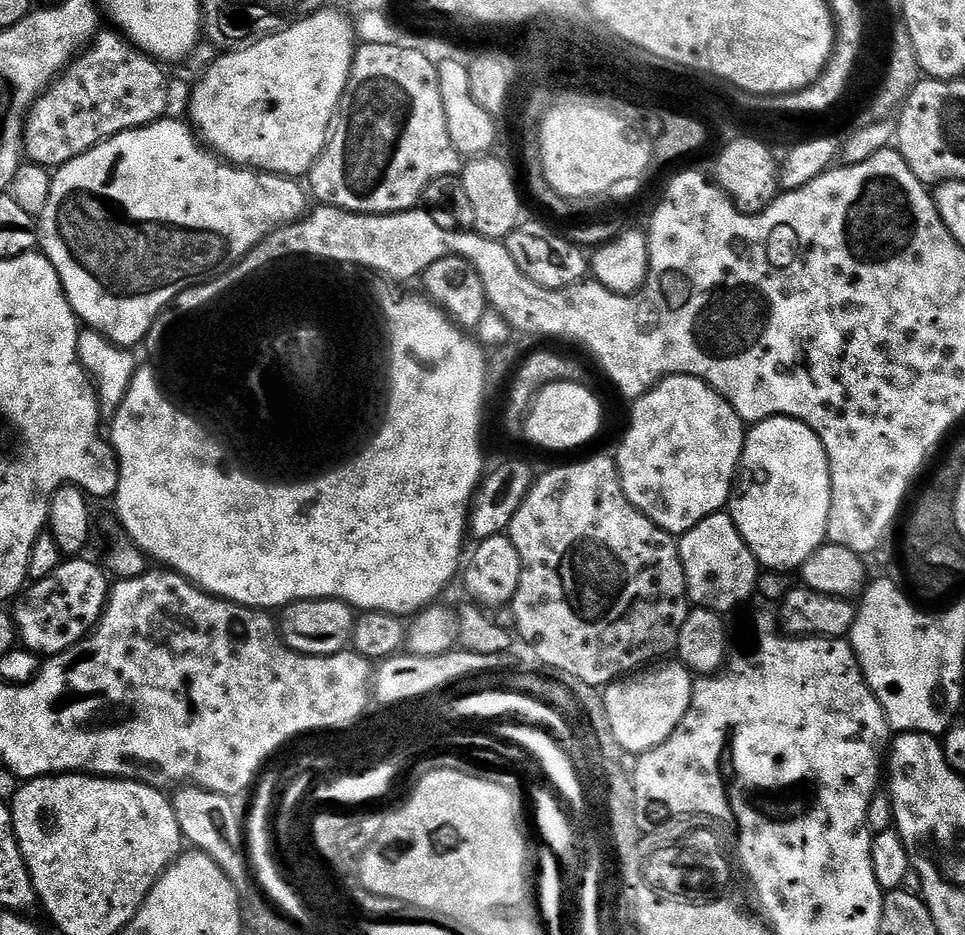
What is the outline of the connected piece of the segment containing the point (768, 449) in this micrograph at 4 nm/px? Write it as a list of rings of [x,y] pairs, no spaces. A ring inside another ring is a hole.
[[[771,416],[769,420],[759,420],[747,429],[744,438],[744,452],[740,455],[740,471],[734,485],[734,491],[730,497],[730,515],[734,526],[738,526],[738,534],[746,542],[746,546],[756,556],[757,565],[773,572],[788,572],[796,568],[803,569],[804,563],[811,558],[819,548],[828,540],[828,523],[830,522],[830,510],[832,509],[832,475],[830,474],[830,462],[818,434],[810,430],[802,421],[789,416]]]

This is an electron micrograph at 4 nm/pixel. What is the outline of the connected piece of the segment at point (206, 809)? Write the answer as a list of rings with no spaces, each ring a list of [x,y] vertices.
[[[184,786],[180,794],[172,800],[176,811],[180,833],[195,851],[206,853],[237,886],[247,885],[250,880],[250,860],[246,855],[246,824],[240,821],[237,801],[217,792],[206,792],[203,788]]]

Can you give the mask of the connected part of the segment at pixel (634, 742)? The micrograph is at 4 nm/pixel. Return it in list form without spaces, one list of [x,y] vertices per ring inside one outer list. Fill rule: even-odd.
[[[683,666],[675,667],[640,670],[615,680],[603,689],[606,714],[620,750],[646,753],[666,742],[682,722],[692,701],[694,676]]]

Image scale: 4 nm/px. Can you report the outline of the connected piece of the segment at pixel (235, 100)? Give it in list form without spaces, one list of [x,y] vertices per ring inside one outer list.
[[[321,10],[313,12],[311,16],[304,17],[296,24],[290,24],[280,32],[273,32],[270,36],[261,36],[245,43],[237,52],[228,52],[225,56],[220,56],[204,72],[204,77],[196,84],[196,89],[192,92],[192,101],[188,104],[188,116],[191,127],[198,133],[201,141],[211,151],[215,152],[221,160],[236,165],[239,169],[253,169],[257,172],[272,173],[276,176],[291,178],[307,177],[312,168],[316,165],[316,159],[323,154],[328,147],[330,133],[334,127],[336,113],[340,106],[340,100],[344,97],[344,91],[348,85],[348,79],[352,73],[352,61],[356,58],[358,47],[357,31],[353,21],[347,20],[345,13],[340,10]]]

